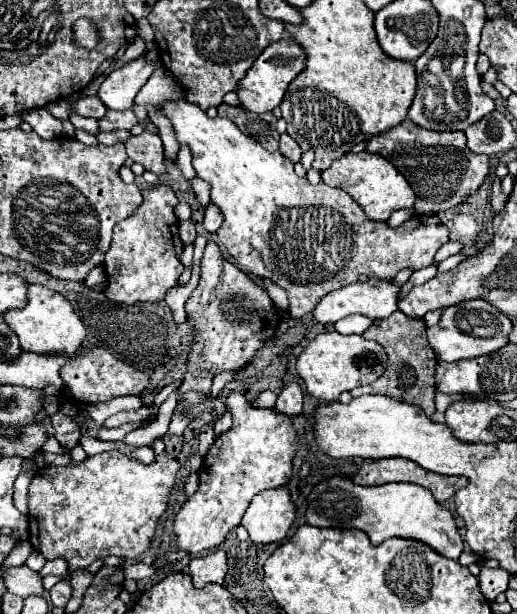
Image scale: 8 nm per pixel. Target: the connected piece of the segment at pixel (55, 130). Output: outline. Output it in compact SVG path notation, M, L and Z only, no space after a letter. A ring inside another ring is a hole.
M45 108L23 112L23 118L33 126L33 132L43 136L43 140L51 140L61 134L61 120L53 118Z

